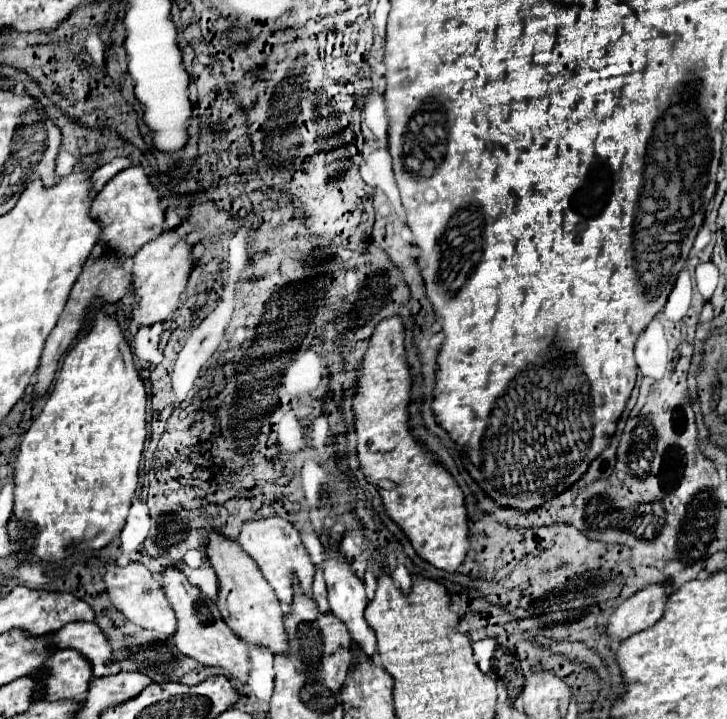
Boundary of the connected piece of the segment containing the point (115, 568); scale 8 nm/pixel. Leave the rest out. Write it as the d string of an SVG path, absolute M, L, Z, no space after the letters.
M107 562L105 564L105 574L103 574L103 582L107 588L107 596L111 600L111 604L131 622L135 622L141 628L149 628L149 630L157 630L165 636L171 636L175 632L175 612L171 610L161 584L157 582L157 578L149 572L149 568L141 562L131 562L127 566L119 566L115 562Z

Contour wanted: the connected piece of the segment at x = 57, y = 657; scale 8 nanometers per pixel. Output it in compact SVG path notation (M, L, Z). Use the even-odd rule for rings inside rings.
M73 648L55 652L41 668L33 670L33 674L39 672L47 674L47 682L43 686L45 700L85 698L83 694L87 694L89 682L93 678L89 660Z

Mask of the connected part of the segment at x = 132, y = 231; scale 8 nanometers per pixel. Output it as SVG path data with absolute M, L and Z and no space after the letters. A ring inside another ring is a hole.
M141 164L129 166L121 170L117 176L113 176L105 184L105 188L95 196L91 214L101 222L103 232L99 236L99 242L103 244L103 248L113 250L121 256L133 256L135 250L139 250L151 238L157 238L163 232L165 222L161 198L157 190L151 186L149 176L145 174Z

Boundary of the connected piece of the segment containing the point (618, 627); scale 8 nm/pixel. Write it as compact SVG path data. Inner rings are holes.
M665 582L647 584L613 612L607 626L609 636L613 640L625 640L635 632L653 626L663 616L669 596L671 590Z

